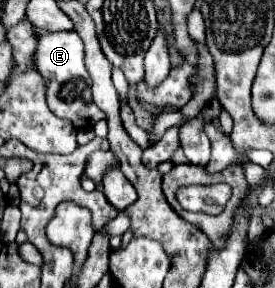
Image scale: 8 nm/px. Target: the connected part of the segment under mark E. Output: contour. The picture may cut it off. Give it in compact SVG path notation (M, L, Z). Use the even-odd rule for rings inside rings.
M35 31L37 49L33 55L33 69L43 77L47 89L49 109L63 119L69 119L77 129L93 127L95 121L105 119L103 111L93 103L91 97L91 77L83 65L83 41L75 31L41 33ZM95 119L95 121L93 121Z

